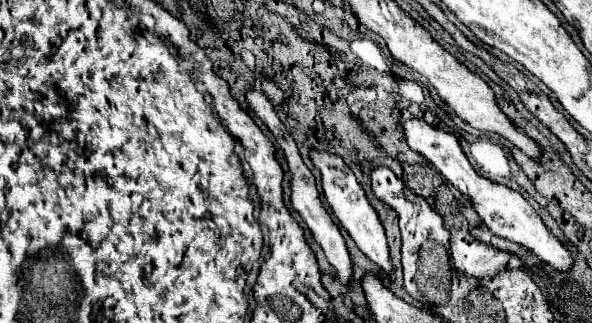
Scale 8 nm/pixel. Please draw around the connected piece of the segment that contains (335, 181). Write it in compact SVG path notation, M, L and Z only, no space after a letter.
M312 152L312 162L322 174L322 190L324 190L326 202L332 208L338 222L342 224L342 228L350 234L350 238L356 242L356 246L362 250L362 254L368 256L382 270L384 276L392 276L392 262L388 256L388 244L386 244L384 228L378 220L376 210L366 200L362 186L358 184L356 176L348 168L348 164L342 158L338 158L336 154L326 154L326 152Z

